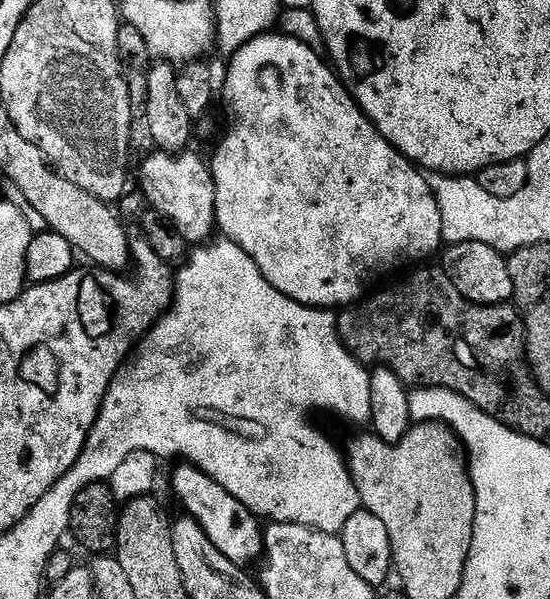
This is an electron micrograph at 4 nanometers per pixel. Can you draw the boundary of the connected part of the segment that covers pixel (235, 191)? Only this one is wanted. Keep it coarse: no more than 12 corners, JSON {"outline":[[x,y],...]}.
{"outline":[[320,51],[228,61],[215,225],[303,306],[438,255],[430,181]]}

